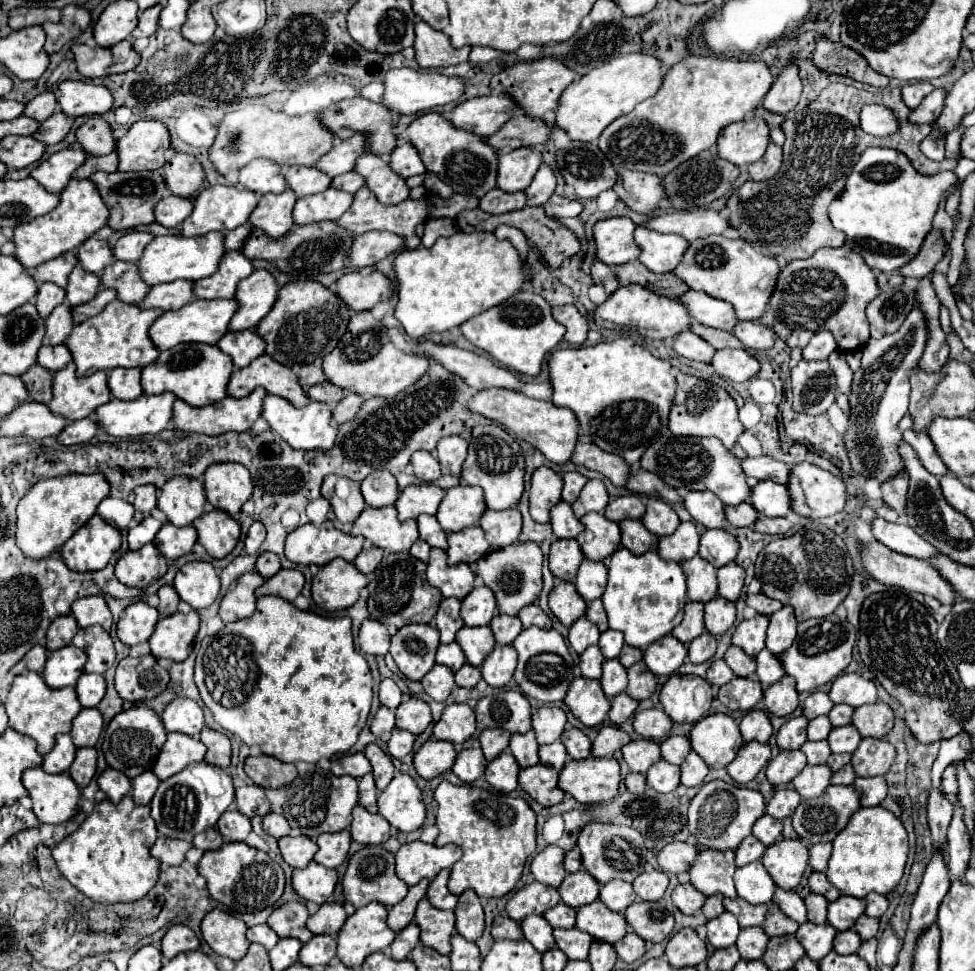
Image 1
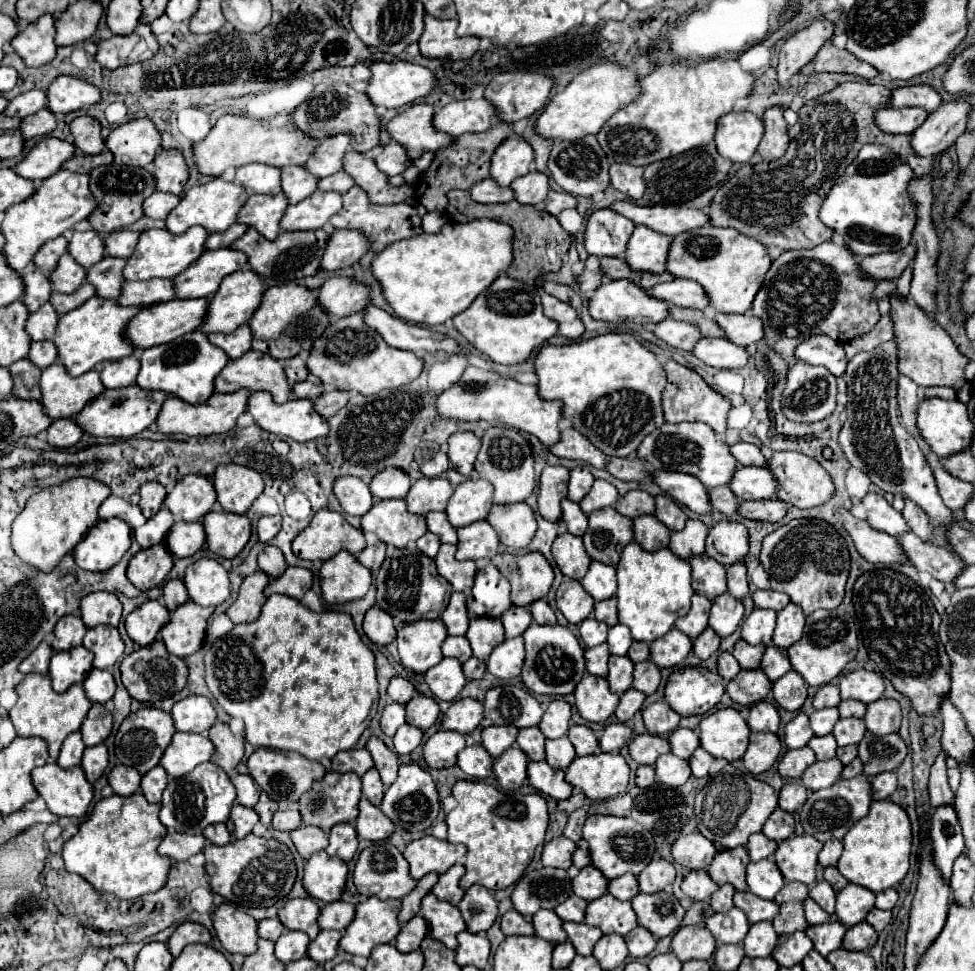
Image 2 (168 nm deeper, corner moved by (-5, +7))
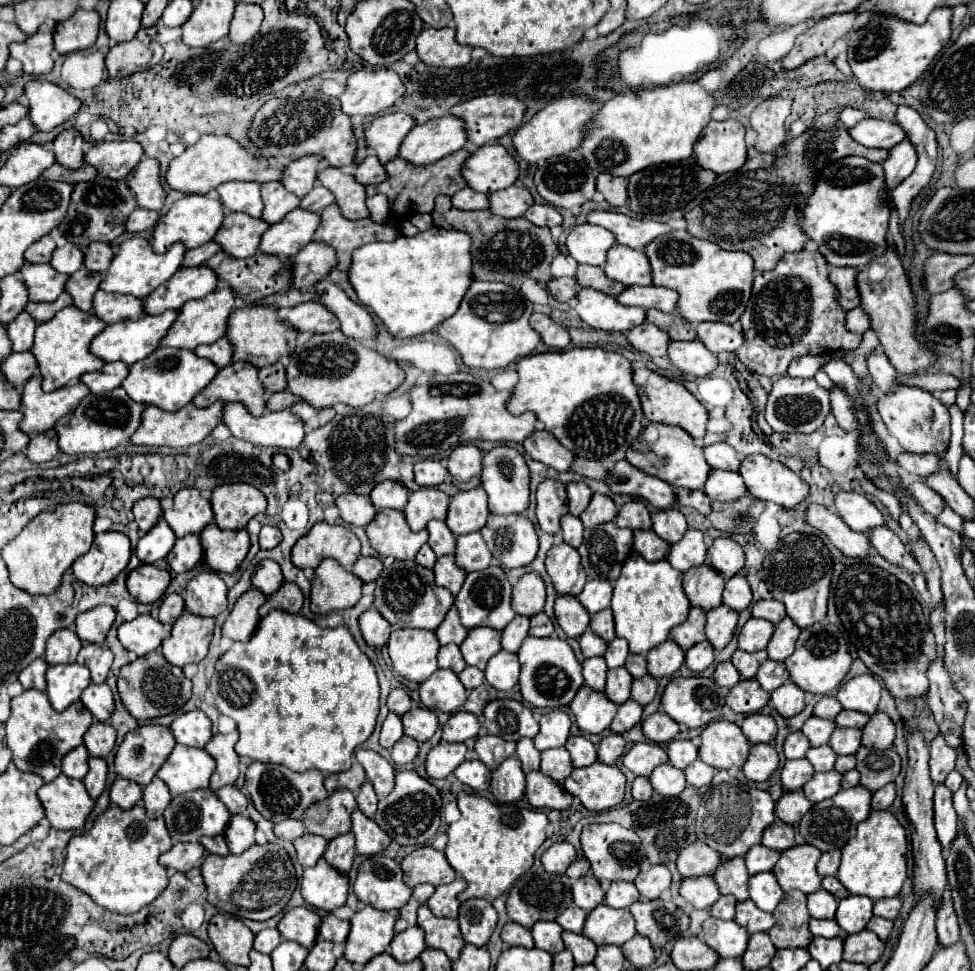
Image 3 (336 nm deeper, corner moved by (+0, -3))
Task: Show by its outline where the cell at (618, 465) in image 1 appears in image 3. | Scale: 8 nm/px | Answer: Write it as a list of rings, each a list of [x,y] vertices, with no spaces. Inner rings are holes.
[[[536,430],[530,438],[524,442],[524,450],[538,462],[556,468],[558,472],[568,472],[570,466],[574,464],[574,454],[566,450],[554,434],[546,430]]]

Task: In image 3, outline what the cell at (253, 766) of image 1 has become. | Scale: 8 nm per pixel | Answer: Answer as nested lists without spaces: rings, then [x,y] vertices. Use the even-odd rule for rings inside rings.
[[[252,762],[246,770],[246,792],[250,794],[256,810],[270,822],[278,824],[282,820],[288,820],[288,818],[294,818],[294,820],[300,820],[304,810],[326,798],[328,792],[324,788],[324,776],[318,772],[318,770],[308,770],[308,772],[292,772],[288,770],[286,766],[282,764],[264,764],[264,762]]]

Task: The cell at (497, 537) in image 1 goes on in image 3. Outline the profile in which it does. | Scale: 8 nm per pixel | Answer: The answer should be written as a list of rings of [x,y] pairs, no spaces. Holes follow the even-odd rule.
[[[490,514],[486,526],[480,532],[492,556],[498,558],[506,568],[526,566],[538,552],[538,536],[534,524],[524,514]]]

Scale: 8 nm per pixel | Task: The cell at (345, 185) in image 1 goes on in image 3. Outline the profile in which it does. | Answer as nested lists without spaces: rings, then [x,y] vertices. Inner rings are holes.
[[[320,184],[320,186],[314,186],[314,190],[310,194],[306,194],[306,198],[302,198],[300,208],[306,208],[310,212],[320,214],[332,202],[334,202],[334,194]]]

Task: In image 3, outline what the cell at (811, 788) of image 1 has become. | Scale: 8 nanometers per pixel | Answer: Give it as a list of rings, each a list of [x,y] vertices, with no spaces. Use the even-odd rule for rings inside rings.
[[[830,770],[830,772],[816,772],[802,788],[804,796],[810,800],[810,802],[822,802],[826,798],[832,798],[838,790],[840,790],[840,780],[842,780],[842,774],[838,774],[836,770]]]

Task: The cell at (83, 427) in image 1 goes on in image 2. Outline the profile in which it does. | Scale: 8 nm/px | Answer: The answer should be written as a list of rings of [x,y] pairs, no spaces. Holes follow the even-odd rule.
[[[73,418],[53,420],[51,426],[47,428],[47,444],[55,448],[69,448],[77,444],[81,436],[83,436],[83,430],[79,430]]]

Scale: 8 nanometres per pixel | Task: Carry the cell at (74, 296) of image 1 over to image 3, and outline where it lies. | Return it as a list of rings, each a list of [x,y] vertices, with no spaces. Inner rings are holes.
[[[50,264],[42,266],[22,266],[22,280],[28,286],[30,300],[34,302],[54,302],[62,292],[70,276],[56,272]]]

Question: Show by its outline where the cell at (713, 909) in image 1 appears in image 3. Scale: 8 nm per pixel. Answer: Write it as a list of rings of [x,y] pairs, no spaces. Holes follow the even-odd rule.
[[[720,896],[716,900],[716,904],[710,908],[710,914],[714,918],[720,918],[720,920],[732,920],[734,918],[734,906],[736,906],[734,896]]]

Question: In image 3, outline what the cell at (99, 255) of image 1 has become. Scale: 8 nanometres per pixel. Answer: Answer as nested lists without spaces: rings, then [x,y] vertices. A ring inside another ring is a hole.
[[[66,244],[54,250],[50,264],[62,274],[74,274],[84,266],[84,252],[80,250],[80,246]]]

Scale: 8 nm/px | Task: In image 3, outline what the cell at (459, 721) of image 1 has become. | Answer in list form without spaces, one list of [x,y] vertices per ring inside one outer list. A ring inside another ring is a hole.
[[[454,712],[442,728],[442,740],[446,742],[466,742],[474,738],[480,730],[480,720],[470,712]]]

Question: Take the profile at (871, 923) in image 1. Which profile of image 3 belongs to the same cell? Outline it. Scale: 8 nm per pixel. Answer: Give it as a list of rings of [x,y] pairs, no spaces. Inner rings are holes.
[[[872,918],[870,922],[868,922],[868,926],[866,926],[868,930],[872,930],[880,940],[886,940],[888,938],[888,934],[892,932],[892,922],[890,920],[884,920],[884,918]]]

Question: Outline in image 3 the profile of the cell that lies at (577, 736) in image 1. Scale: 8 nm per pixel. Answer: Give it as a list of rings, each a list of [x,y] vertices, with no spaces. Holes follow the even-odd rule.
[[[570,736],[568,742],[566,742],[566,750],[570,752],[572,756],[572,764],[576,768],[582,768],[582,766],[590,766],[596,762],[596,748],[594,744],[584,738],[584,736]]]

